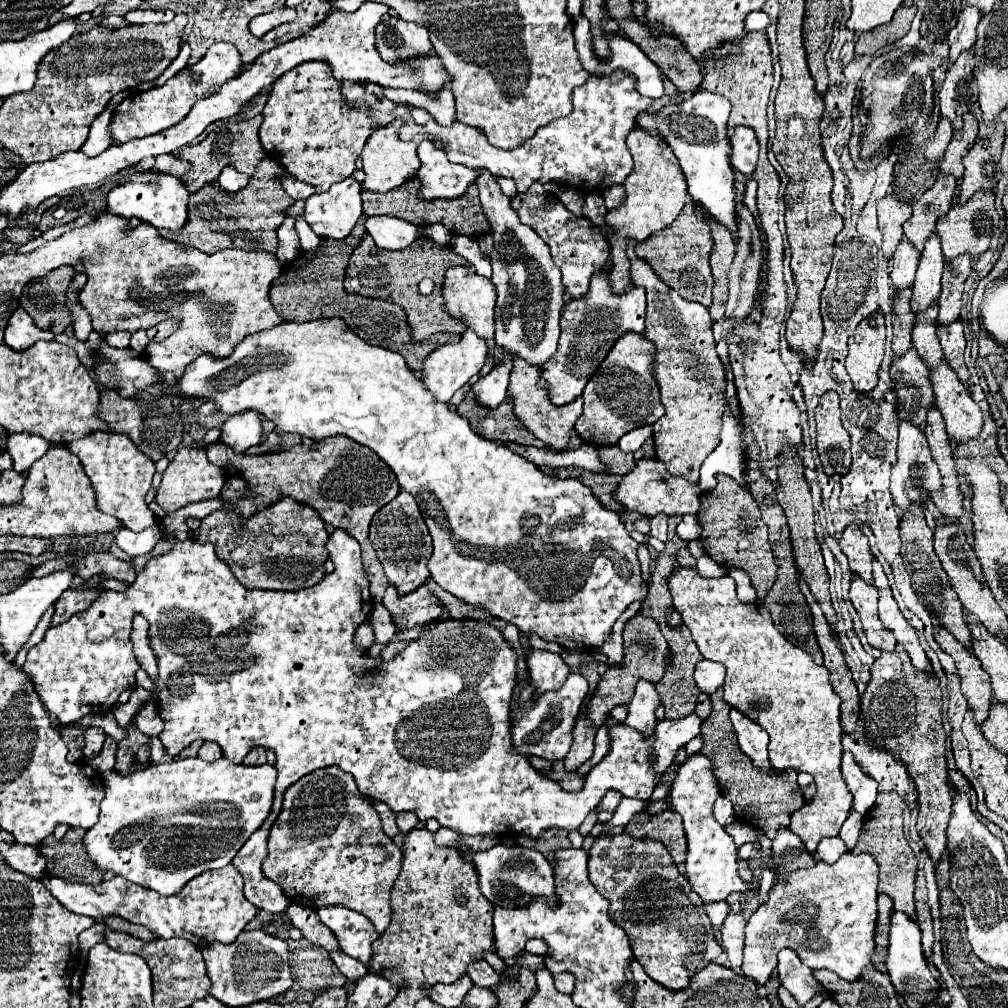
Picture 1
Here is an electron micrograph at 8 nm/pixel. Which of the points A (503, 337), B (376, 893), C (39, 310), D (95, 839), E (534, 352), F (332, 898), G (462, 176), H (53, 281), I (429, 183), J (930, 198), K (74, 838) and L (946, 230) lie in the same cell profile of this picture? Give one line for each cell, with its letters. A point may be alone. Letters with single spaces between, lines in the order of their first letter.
A E
B F
C H
D
G I
J
K
L

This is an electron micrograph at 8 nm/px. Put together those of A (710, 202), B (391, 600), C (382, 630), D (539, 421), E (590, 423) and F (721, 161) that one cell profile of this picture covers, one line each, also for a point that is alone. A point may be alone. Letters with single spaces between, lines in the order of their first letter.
A F
B
C
D
E

